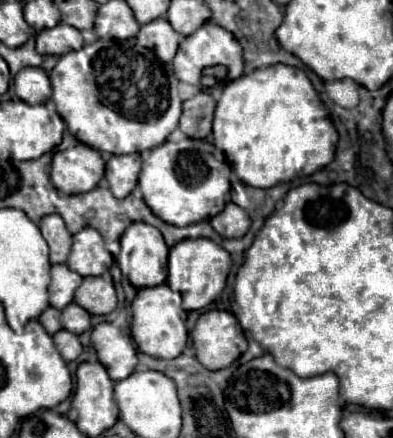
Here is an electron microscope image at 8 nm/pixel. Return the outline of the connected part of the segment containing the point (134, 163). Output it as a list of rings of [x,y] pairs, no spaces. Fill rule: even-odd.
[[[113,155],[107,161],[105,177],[109,181],[109,189],[117,199],[125,199],[137,185],[137,175],[141,171],[141,155]]]

